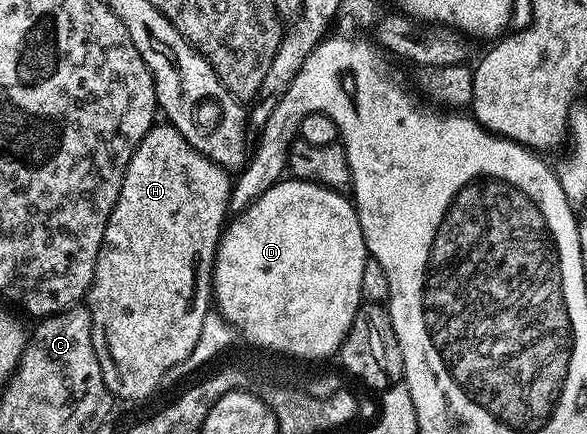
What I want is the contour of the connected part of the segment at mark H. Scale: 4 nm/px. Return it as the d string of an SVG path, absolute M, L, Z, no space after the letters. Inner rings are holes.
M167 123L153 124L152 130L140 140L140 146L134 151L124 172L118 203L106 222L106 231L102 239L102 247L98 251L92 287L88 290L86 298L86 308L90 311L92 320L94 355L98 359L98 367L102 367L102 379L108 390L112 392L113 398L125 397L128 401L140 401L143 397L150 396L155 389L161 388L162 375L166 375L170 367L182 363L182 359L186 359L186 355L194 351L194 343L198 343L198 335L202 335L202 319L206 319L206 315L210 312L210 302L214 297L212 271L216 263L216 248L220 245L221 236L226 228L226 218L229 216L228 200L231 194L232 181L226 170L221 165L214 164L194 147L190 147L190 143L186 143L184 136L174 126Z

